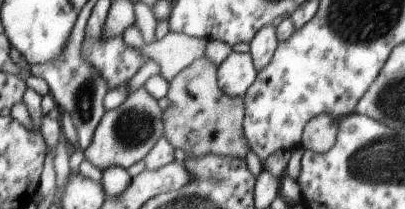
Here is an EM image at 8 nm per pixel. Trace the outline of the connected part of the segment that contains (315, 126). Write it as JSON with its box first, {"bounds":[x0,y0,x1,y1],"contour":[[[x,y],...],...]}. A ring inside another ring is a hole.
{"bounds":[300,113,339,153],"contour":[[[321,113],[305,123],[300,142],[305,150],[323,153],[333,147],[336,142],[337,130],[339,129],[339,120],[333,119],[327,113]]]}

